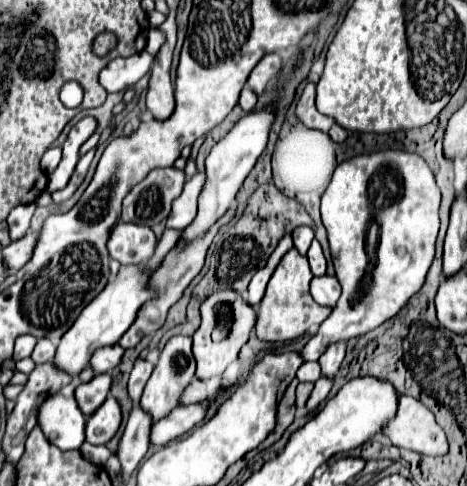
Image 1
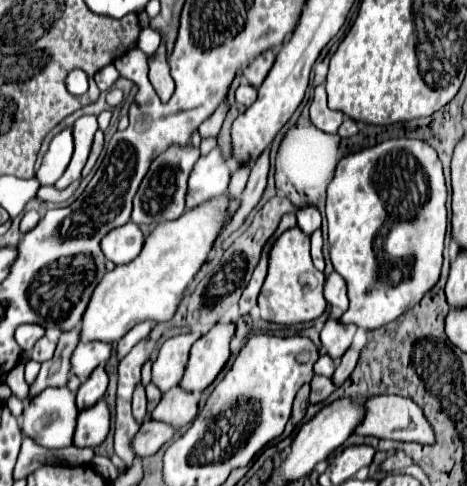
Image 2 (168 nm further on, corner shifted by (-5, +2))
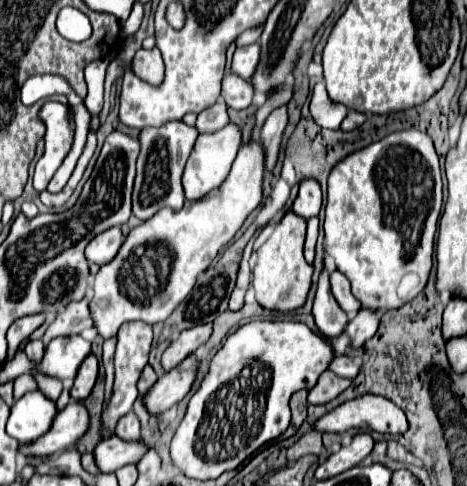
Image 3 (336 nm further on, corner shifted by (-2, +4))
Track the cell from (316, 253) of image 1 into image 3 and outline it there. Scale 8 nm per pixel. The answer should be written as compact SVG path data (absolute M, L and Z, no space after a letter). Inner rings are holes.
M317 218L307 220L307 240L305 240L305 260L311 264L315 258L315 242L317 242Z

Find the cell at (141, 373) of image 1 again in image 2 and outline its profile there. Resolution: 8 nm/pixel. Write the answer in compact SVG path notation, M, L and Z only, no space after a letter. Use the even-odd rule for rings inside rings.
M140 382L134 390L134 402L132 402L132 410L134 410L134 418L142 424L144 416L146 416L146 394L144 394L144 384Z

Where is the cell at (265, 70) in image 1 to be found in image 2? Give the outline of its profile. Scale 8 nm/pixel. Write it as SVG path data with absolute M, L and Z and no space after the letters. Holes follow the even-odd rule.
M266 50L266 52L260 54L258 58L254 58L248 68L244 68L244 76L248 78L248 82L250 82L254 88L260 88L260 84L262 84L264 78L266 78L266 74L268 74L270 68L274 66L274 60L276 60L276 52L274 52L274 50Z

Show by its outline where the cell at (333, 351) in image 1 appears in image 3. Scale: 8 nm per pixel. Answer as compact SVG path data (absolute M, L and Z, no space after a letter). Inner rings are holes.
M323 268L319 274L315 300L313 300L313 316L315 316L315 324L319 332L327 338L337 338L347 324L347 314L341 310L341 306L331 294L327 268Z

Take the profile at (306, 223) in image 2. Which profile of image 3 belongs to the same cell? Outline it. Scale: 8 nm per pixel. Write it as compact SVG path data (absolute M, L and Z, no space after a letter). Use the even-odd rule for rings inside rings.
M301 180L299 184L299 194L293 202L293 212L303 216L305 220L317 216L321 210L321 186L317 180Z

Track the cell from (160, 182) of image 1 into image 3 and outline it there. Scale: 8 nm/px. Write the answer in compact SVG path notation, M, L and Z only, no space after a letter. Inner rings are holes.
M183 120L165 122L161 128L143 128L139 132L139 158L137 158L137 176L133 186L133 214L139 220L151 218L161 208L183 208L185 194L181 186L181 174L185 162L197 140L197 128L187 126Z

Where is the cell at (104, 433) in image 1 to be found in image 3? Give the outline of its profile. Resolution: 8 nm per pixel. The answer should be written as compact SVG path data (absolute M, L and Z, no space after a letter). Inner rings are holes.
M69 402L67 408L55 414L51 428L33 440L31 444L19 446L19 452L27 458L45 458L57 452L63 452L67 446L73 446L87 430L89 414L81 402Z

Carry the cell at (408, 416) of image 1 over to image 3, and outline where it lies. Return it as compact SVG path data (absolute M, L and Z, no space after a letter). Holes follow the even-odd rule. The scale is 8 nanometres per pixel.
M363 394L353 400L347 400L315 422L315 430L319 432L371 428L377 432L401 434L407 430L407 426L409 424L405 412L401 412L401 408L397 408L391 400L375 394Z

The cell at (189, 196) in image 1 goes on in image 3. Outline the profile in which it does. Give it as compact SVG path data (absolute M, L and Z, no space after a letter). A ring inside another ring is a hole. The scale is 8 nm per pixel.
M229 122L227 126L223 126L221 130L209 132L209 134L199 134L193 152L185 164L185 172L183 172L183 188L185 188L185 198L187 200L199 200L201 196L205 196L209 190L217 188L223 184L225 176L229 174L229 168L237 156L237 150L241 146L241 128L233 122Z

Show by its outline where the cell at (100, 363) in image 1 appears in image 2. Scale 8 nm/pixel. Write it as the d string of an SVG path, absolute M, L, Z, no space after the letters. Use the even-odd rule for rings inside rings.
M80 342L72 354L72 372L84 382L96 366L104 366L112 356L112 346L106 342Z

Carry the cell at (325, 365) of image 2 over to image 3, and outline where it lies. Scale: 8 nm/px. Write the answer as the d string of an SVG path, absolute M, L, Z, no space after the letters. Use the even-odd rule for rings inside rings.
M335 356L335 360L333 360L333 364L329 366L329 370L335 372L337 376L343 376L343 378L353 380L353 378L357 378L357 374L359 374L359 364L355 364L349 356Z

